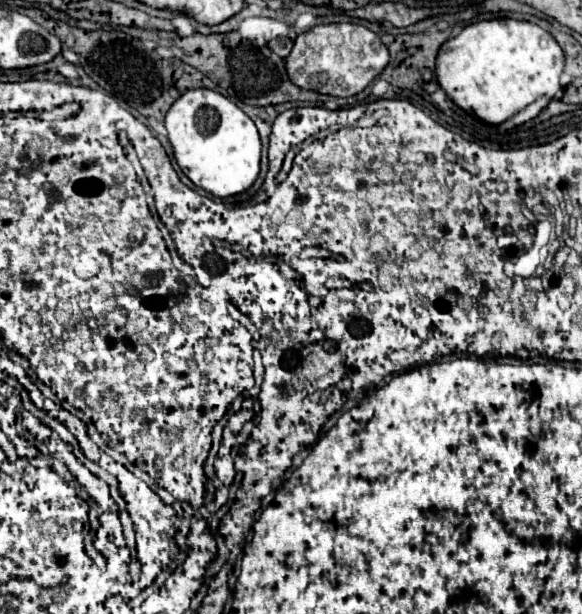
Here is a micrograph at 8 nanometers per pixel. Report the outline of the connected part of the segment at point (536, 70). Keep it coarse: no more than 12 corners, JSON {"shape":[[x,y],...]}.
{"shape":[[532,22],[468,24],[436,56],[488,124],[560,98],[564,52]]}

